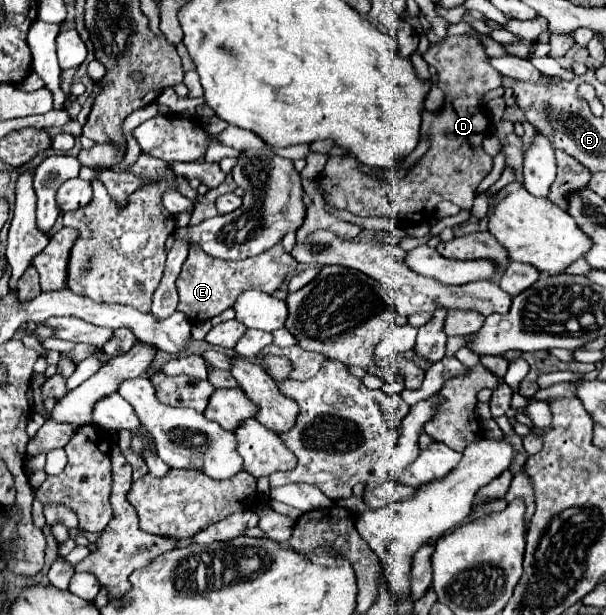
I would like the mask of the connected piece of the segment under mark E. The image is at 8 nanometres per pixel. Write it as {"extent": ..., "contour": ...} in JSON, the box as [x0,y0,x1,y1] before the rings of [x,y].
{"extent":[177,243,297,321],"contour":[[[191,243],[189,257],[183,263],[181,275],[177,277],[177,291],[179,291],[179,311],[185,313],[189,321],[207,321],[215,315],[223,313],[225,309],[233,307],[239,293],[247,289],[259,289],[263,293],[273,293],[279,289],[283,279],[295,271],[297,261],[289,253],[285,253],[283,245],[277,243],[273,249],[267,249],[265,253],[259,253],[249,259],[241,261],[225,261],[207,255],[197,243]]]}

